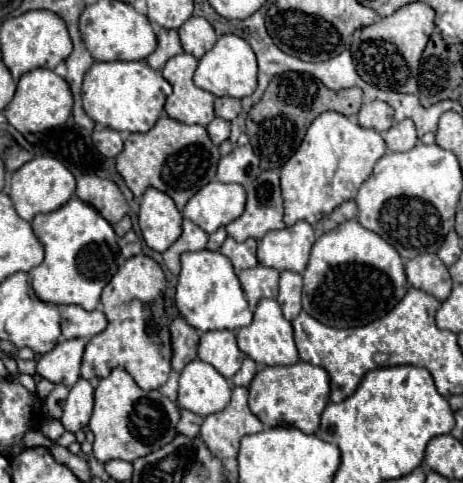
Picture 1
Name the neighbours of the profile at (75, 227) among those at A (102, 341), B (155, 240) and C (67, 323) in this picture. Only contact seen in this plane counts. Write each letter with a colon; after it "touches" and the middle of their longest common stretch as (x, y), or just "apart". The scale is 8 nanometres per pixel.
A: touches (107, 284)
B: apart
C: touches (79, 306)

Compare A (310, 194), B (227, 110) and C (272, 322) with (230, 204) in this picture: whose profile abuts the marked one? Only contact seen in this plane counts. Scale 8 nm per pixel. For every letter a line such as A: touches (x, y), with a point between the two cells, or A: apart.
A: apart
B: apart
C: apart

